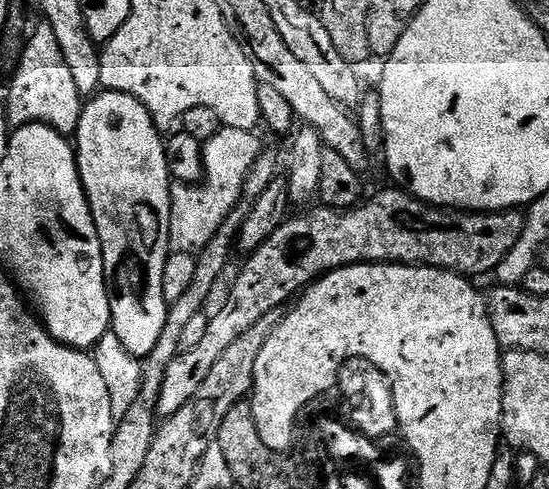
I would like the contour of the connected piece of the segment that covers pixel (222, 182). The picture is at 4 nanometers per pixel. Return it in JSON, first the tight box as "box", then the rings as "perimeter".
{"box":[170,126,263,253],"perimeter":[[[223,126],[207,143],[202,145],[202,161],[206,167],[204,179],[197,184],[175,183],[170,190],[170,246],[175,253],[197,253],[220,229],[221,223],[228,218],[229,212],[243,198],[242,188],[251,166],[257,161],[263,151],[257,135],[248,130],[232,130]]]}

